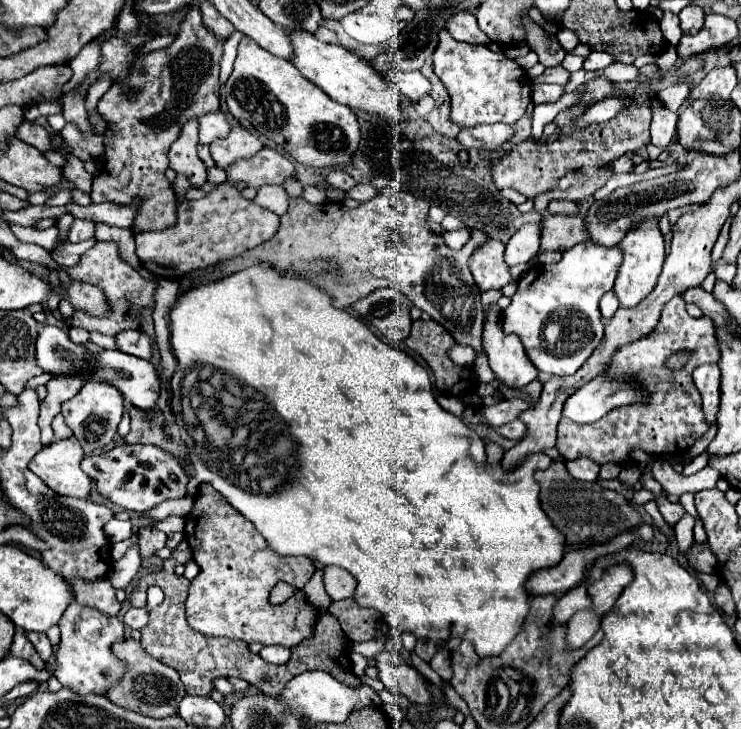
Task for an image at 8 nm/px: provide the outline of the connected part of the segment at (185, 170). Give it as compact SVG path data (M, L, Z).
M188 122L180 138L170 146L170 168L174 172L182 172L190 180L192 188L200 188L208 178L208 170L204 162L198 158L196 146L198 146L198 122Z

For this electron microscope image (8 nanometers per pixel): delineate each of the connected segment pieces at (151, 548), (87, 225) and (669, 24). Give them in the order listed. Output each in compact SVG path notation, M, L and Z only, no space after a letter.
M144 526L144 528L138 530L138 534L140 534L138 544L140 544L140 556L142 556L142 560L152 558L154 552L164 548L164 544L166 544L166 534L160 532L154 526Z
M74 220L72 228L70 228L70 234L68 234L68 240L70 242L82 242L82 240L90 240L94 238L94 230L96 230L96 224L90 222L90 220Z
M665 12L660 20L660 28L664 39L671 46L677 46L681 38L680 20L677 14Z

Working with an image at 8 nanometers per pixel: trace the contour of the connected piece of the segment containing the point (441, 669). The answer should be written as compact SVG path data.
M440 648L434 658L430 660L430 666L436 668L436 672L440 674L443 681L449 682L452 678L452 668L450 668L450 652L446 648Z

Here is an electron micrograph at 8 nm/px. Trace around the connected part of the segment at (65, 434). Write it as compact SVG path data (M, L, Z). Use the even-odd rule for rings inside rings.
M58 414L58 416L54 418L52 428L54 428L54 436L56 436L58 440L62 440L62 438L70 438L70 436L72 436L72 430L66 426L66 422L64 422L64 416L62 416L62 414Z

